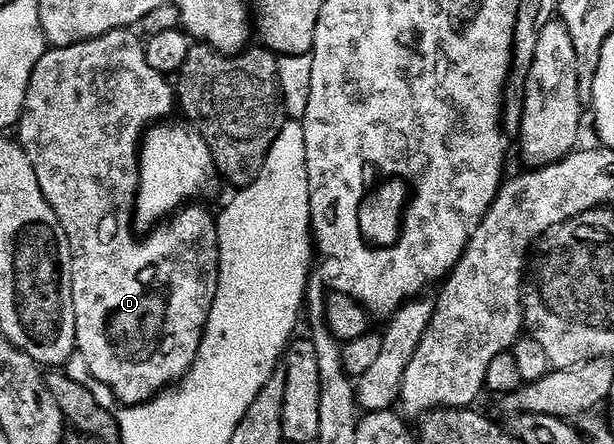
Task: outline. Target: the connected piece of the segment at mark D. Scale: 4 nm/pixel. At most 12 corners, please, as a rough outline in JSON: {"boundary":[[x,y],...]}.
{"boundary":[[117,29],[36,63],[16,140],[72,251],[77,352],[115,402],[194,365],[218,223],[137,241],[176,109]]}

